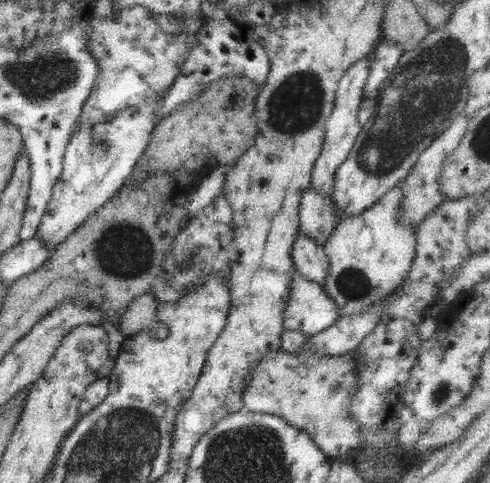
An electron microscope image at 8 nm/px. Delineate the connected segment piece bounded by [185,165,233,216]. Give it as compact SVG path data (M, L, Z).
M222 166L214 169L206 176L201 176L200 184L191 194L185 210L189 216L194 216L204 210L216 198L225 186L226 175L233 166Z

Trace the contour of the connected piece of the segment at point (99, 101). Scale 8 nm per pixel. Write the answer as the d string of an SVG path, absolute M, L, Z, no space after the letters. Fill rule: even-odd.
M134 5L133 8L120 9L112 20L92 20L92 24L88 26L88 51L97 61L100 78L83 104L81 115L71 134L81 126L94 126L99 122L112 120L125 108L139 108L158 93L170 90L180 77L190 51L196 47L196 38L186 32L166 36L152 16L158 15L140 5Z

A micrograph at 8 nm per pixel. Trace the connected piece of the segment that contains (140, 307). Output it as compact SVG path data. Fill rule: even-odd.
M147 292L128 303L119 323L119 330L124 336L150 334L158 340L169 335L169 328L159 322L159 301L154 294Z

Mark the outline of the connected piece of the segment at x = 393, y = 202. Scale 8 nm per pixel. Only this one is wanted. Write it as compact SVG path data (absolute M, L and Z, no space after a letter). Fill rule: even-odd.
M401 183L383 194L370 208L336 223L330 238L323 244L330 263L325 292L337 304L340 315L356 315L388 298L400 288L410 272L416 252L416 228L401 223L399 208Z

